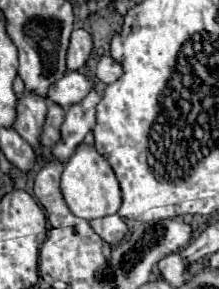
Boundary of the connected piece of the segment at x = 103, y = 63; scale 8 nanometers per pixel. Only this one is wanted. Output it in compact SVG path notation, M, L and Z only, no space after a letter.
M104 55L98 63L98 69L96 69L96 77L104 83L114 83L116 79L122 77L122 65L120 63L114 63L112 55Z

